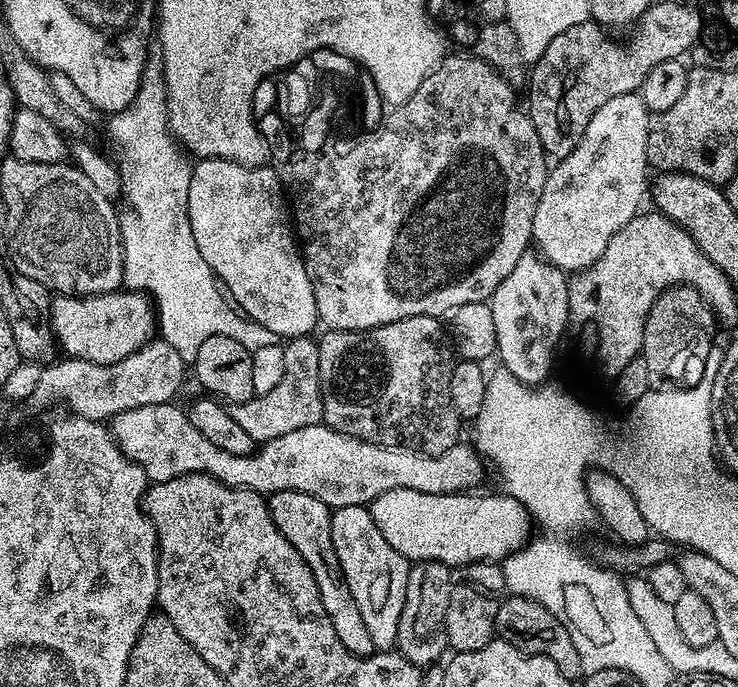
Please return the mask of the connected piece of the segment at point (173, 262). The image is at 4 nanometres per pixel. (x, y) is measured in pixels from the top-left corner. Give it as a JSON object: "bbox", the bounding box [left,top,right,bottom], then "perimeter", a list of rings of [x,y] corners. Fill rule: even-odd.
{"bbox":[107,43,278,362],"perimeter":[[[149,43],[144,77],[134,102],[130,102],[130,106],[126,106],[121,112],[111,113],[107,120],[108,140],[116,151],[114,163],[120,169],[122,200],[128,203],[128,209],[119,213],[120,241],[124,251],[123,287],[133,292],[143,292],[150,297],[155,307],[159,339],[170,342],[170,346],[174,346],[174,350],[182,354],[185,362],[195,361],[202,342],[215,336],[234,338],[234,342],[242,342],[242,346],[246,346],[250,353],[262,350],[262,346],[277,344],[278,338],[274,330],[266,330],[266,326],[255,324],[233,307],[210,266],[206,266],[206,258],[202,258],[198,242],[194,242],[194,230],[190,230],[188,217],[193,161],[168,127],[168,91],[164,81],[164,59],[160,43]]]}

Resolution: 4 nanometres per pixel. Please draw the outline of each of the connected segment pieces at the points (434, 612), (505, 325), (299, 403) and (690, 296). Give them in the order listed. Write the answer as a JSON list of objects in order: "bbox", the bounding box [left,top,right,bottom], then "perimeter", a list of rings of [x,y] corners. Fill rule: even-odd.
[{"bbox":[396,561,453,669],"perimeter":[[[418,561],[408,569],[406,578],[406,602],[402,606],[402,618],[398,618],[396,648],[420,669],[435,665],[443,652],[449,651],[446,634],[446,610],[450,606],[453,569],[438,561]]]},{"bbox":[490,250,569,386],"perimeter":[[[529,250],[524,253],[522,258],[518,258],[518,266],[514,266],[514,270],[510,270],[510,274],[506,274],[506,278],[502,278],[502,282],[498,286],[498,290],[494,290],[490,305],[494,316],[494,329],[497,334],[496,352],[498,359],[500,358],[503,371],[514,374],[519,381],[529,386],[540,386],[545,383],[544,380],[548,376],[548,371],[552,368],[552,351],[560,344],[560,338],[564,338],[566,329],[568,327],[568,281],[569,277],[560,268],[555,268],[553,264],[549,264],[543,256],[537,254],[535,251]]]},{"bbox":[231,335,324,442],"perimeter":[[[311,335],[294,336],[284,348],[284,373],[282,382],[265,396],[255,395],[244,404],[237,404],[231,409],[234,422],[250,434],[257,442],[282,438],[290,430],[302,430],[314,426],[324,419],[324,403],[320,389],[320,371],[318,370],[319,343]]]},{"bbox":[642,284,718,390],"perimeter":[[[677,284],[674,288],[667,288],[650,306],[650,314],[646,314],[644,323],[644,346],[642,355],[646,362],[646,370],[650,370],[649,389],[659,390],[661,388],[687,388],[699,382],[706,370],[706,358],[714,346],[712,335],[718,329],[716,315],[712,307],[704,301],[702,294],[697,288],[689,284]]]}]

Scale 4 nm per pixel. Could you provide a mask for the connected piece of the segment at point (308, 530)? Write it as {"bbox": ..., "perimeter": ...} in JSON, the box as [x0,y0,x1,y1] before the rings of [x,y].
{"bbox":[267,490,377,656],"perimeter":[[[298,490],[271,493],[267,502],[270,518],[274,518],[274,526],[282,530],[286,542],[290,542],[290,546],[294,546],[294,550],[302,554],[306,566],[310,566],[314,582],[318,582],[318,594],[322,594],[322,606],[326,606],[326,614],[330,614],[330,622],[334,622],[334,634],[338,634],[338,642],[342,642],[342,646],[346,646],[350,654],[371,656],[377,649],[366,630],[366,621],[358,610],[358,602],[354,602],[354,594],[350,594],[350,586],[334,550],[334,538],[330,534],[333,509],[318,498],[302,494]]]}

